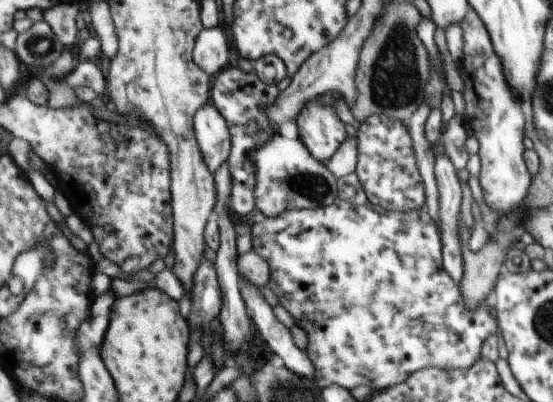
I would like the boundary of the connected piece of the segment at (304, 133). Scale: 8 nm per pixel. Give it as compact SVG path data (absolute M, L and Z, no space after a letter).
M325 93L317 98L310 99L296 116L298 139L310 151L311 156L319 162L330 160L330 156L337 152L339 144L346 140L343 124L339 122L339 118L332 107L332 103L337 97L342 96L338 93Z

